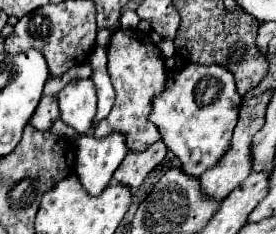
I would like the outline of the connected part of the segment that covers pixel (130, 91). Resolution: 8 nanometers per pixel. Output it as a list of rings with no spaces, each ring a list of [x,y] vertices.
[[[115,30],[111,42],[107,46],[107,70],[111,76],[111,84],[115,88],[115,106],[111,114],[99,122],[93,130],[95,138],[105,138],[107,134],[123,134],[127,148],[131,152],[143,152],[155,142],[161,140],[155,124],[149,122],[153,96],[163,92],[165,86],[165,60],[161,50],[151,42],[149,34],[141,30]]]

